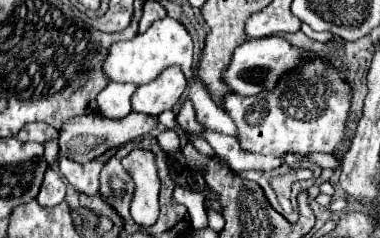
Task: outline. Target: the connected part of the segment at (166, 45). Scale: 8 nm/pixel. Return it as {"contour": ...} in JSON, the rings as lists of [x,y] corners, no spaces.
{"contour":[[[164,17],[150,25],[146,33],[138,33],[130,41],[118,41],[110,47],[110,55],[104,61],[104,73],[108,81],[122,81],[122,83],[134,83],[134,85],[146,85],[154,81],[166,69],[172,65],[180,65],[186,79],[190,79],[194,85],[193,64],[193,40],[188,31],[174,19]]]}

